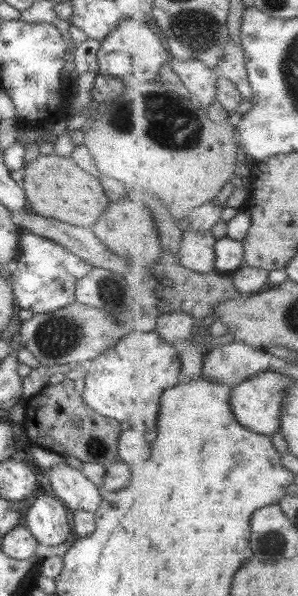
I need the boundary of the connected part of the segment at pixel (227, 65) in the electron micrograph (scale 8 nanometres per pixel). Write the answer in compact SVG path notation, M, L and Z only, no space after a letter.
M230 39L228 46L224 49L226 49L226 54L218 66L218 73L235 83L244 100L252 101L252 85L250 85L246 68L243 46L235 45Z

